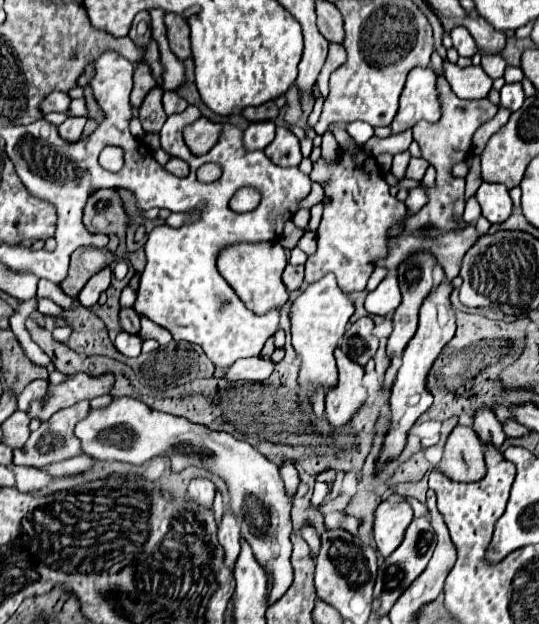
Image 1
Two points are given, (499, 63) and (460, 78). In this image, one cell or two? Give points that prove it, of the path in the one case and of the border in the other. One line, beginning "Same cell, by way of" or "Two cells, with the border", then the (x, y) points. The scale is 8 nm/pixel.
Two cells, with the border (480, 65), (483, 68), (483, 71), (485, 71), (485, 73), (487, 73), (487, 75), (493, 80)

